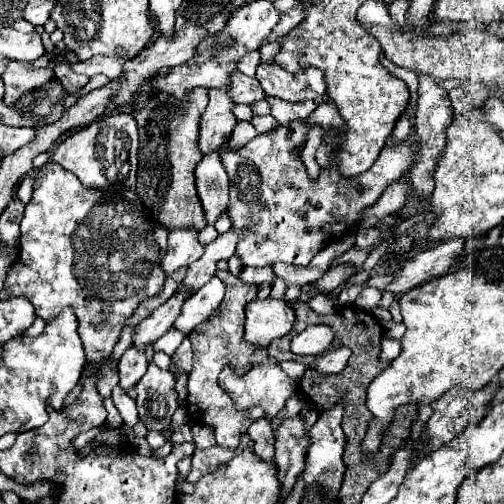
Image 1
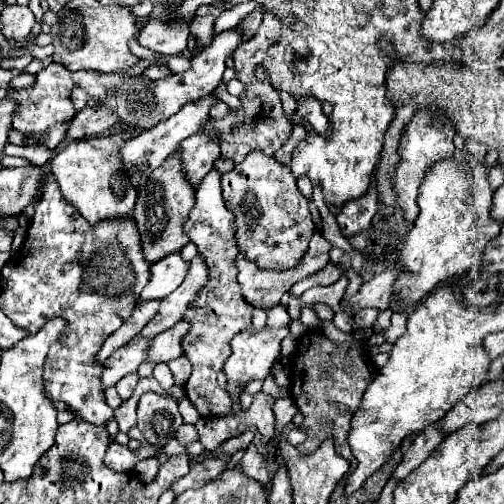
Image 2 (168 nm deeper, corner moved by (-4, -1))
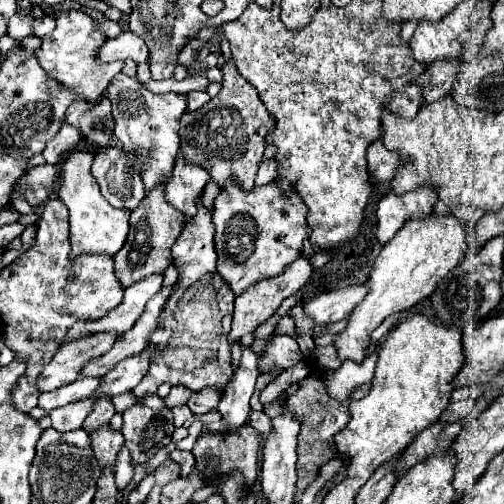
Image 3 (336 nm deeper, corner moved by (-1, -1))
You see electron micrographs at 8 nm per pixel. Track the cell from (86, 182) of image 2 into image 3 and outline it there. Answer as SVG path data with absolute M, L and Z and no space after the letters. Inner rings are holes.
M76 150L66 154L62 168L60 168L60 182L58 182L58 196L66 204L70 212L70 244L72 252L70 258L76 258L82 252L106 252L106 254L116 254L128 234L128 216L130 210L114 208L102 194L98 180L90 176L90 166L94 162L94 154L86 150Z

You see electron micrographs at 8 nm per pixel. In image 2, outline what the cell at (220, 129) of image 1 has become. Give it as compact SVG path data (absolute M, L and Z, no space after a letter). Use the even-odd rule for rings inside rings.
M193 134L181 142L181 164L183 174L191 186L199 186L199 182L209 174L215 160L219 158L217 138L209 138L205 134Z

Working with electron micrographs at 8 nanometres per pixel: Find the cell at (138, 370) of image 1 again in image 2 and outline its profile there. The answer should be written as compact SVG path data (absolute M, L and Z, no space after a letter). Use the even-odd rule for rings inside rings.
M129 374L129 376L121 378L121 382L115 384L115 390L117 390L117 394L121 396L121 400L125 402L125 400L133 394L135 386L137 386L137 374Z

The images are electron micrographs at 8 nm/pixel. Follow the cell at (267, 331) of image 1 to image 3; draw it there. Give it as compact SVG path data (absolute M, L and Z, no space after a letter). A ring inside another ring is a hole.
M246 346L242 350L240 366L234 370L232 380L230 384L226 384L224 394L218 402L218 410L222 418L228 422L228 430L234 430L248 420L250 398L254 394L256 378L260 376L258 358L260 356L252 350L252 346Z

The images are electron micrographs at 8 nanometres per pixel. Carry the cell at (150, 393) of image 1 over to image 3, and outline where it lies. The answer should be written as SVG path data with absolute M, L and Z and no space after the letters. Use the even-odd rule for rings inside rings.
M134 404L122 414L124 442L132 454L132 464L148 462L160 448L172 442L174 416L170 408L152 410L142 404Z

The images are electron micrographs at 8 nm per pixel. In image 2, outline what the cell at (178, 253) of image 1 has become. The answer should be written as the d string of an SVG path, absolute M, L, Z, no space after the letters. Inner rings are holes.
M171 254L169 258L157 262L157 266L151 266L151 278L141 290L137 304L147 300L161 300L167 294L171 294L183 282L187 268L189 262L181 260L181 254Z

